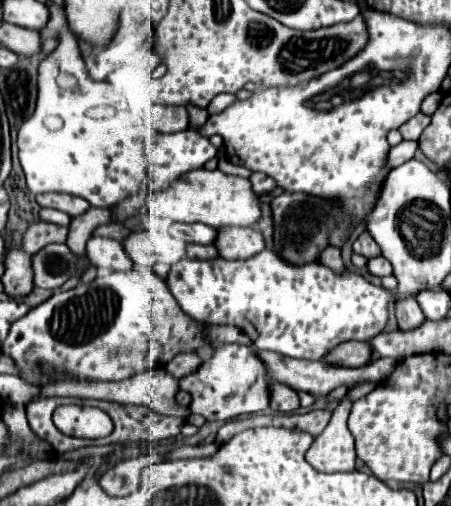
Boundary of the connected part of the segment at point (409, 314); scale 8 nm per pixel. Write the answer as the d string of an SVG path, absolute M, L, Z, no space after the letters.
M408 299L408 301L398 303L396 305L396 319L398 319L398 325L402 331L410 331L414 327L420 327L420 323L426 321L416 299Z

